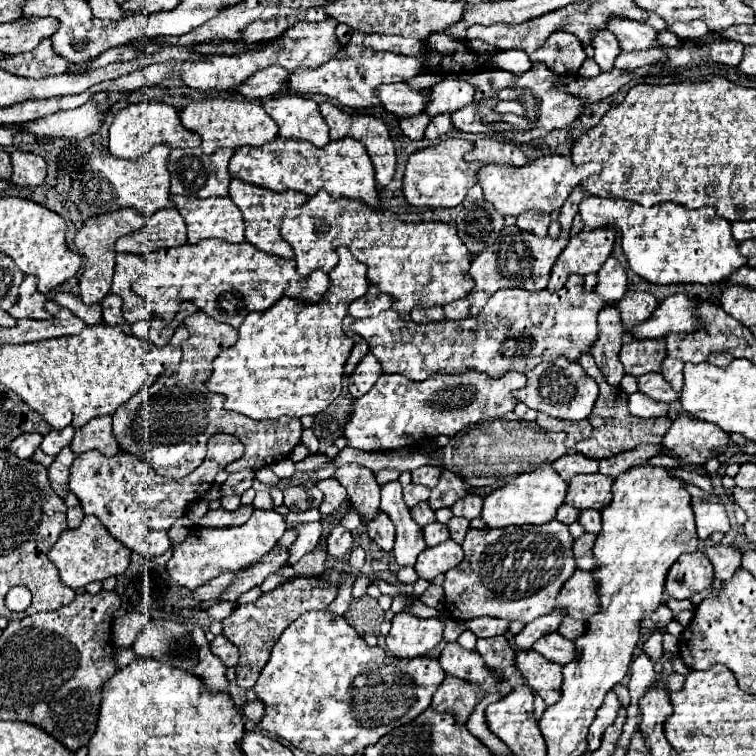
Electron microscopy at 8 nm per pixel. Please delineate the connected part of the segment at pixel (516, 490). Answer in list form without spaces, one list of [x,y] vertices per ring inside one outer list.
[[[552,466],[520,474],[510,484],[496,488],[488,496],[484,496],[484,508],[482,508],[480,518],[484,520],[486,528],[546,524],[546,522],[554,520],[556,510],[564,504],[566,488],[568,488],[568,484],[556,472],[552,472]]]

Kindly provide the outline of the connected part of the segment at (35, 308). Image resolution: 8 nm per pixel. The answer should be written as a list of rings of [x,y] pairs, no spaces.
[[[26,276],[20,284],[20,296],[18,302],[8,310],[14,318],[34,318],[34,320],[46,320],[50,314],[44,310],[46,296],[36,290],[36,278]]]

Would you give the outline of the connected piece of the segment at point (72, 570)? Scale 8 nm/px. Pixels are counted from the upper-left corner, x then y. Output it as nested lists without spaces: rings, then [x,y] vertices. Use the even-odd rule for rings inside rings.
[[[84,516],[80,528],[74,528],[74,530],[68,528],[58,536],[56,544],[48,552],[48,558],[58,568],[60,580],[66,586],[76,590],[94,580],[104,580],[104,578],[122,574],[130,564],[130,554],[132,554],[132,550],[126,548],[120,540],[116,540],[108,532],[108,528],[104,528],[100,524],[100,520],[96,516]]]

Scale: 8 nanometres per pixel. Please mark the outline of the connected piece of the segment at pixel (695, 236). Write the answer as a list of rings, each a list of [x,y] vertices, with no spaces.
[[[586,196],[580,202],[580,216],[588,230],[600,226],[618,228],[622,234],[622,250],[632,272],[652,284],[714,284],[746,264],[746,258],[736,250],[738,244],[732,236],[730,222],[718,218],[712,206],[692,210],[668,202],[644,208],[628,200]]]

